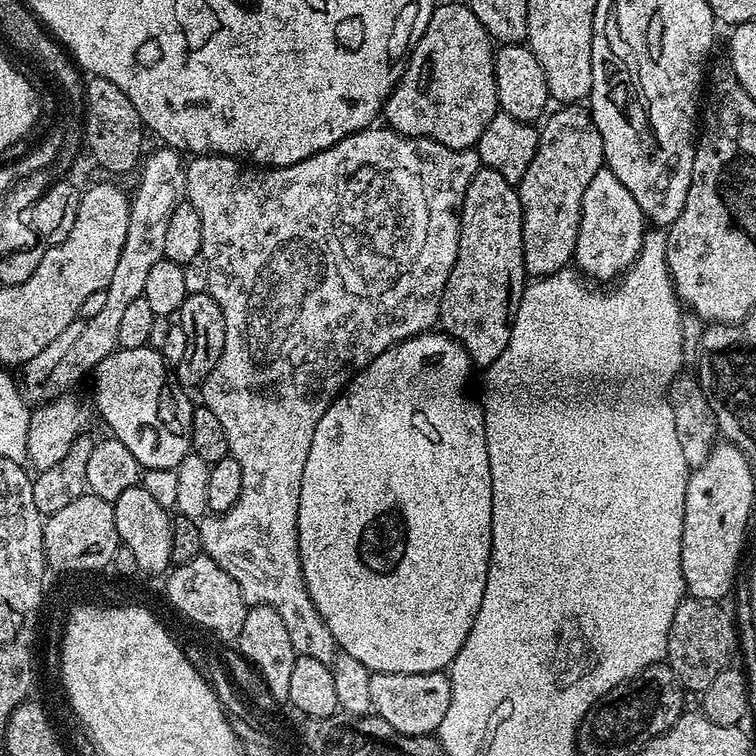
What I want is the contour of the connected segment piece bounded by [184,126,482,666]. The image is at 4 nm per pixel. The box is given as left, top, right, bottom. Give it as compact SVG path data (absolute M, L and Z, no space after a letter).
M387 126L376 127L363 128L361 132L342 138L334 146L284 168L245 166L239 159L231 156L196 154L187 161L184 169L187 203L194 205L198 215L202 217L200 255L208 265L208 293L214 298L214 302L218 302L218 306L222 306L222 314L226 318L226 346L222 346L222 358L218 358L218 366L210 370L210 374L200 385L198 395L204 399L201 400L203 407L214 410L215 416L222 422L222 430L226 430L228 439L228 451L238 462L238 466L242 466L242 494L238 502L234 502L230 510L209 514L199 521L202 552L218 562L218 566L226 570L226 574L230 574L234 582L238 582L238 590L242 590L245 604L265 604L282 614L282 622L286 622L286 630L297 656L318 658L318 662L329 666L338 655L336 639L334 634L330 634L330 626L326 626L322 614L318 614L308 593L300 565L296 529L306 454L310 454L310 442L314 442L314 430L322 414L332 405L333 399L345 391L348 381L367 364L374 362L378 354L418 335L419 332L429 331L439 321L440 299L458 254L460 211L464 205L466 186L470 186L470 178L474 178L474 174L482 167L480 156L473 149L454 150L433 140L401 136Z

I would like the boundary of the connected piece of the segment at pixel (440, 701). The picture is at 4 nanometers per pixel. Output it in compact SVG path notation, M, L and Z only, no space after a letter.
M373 672L370 678L370 702L372 712L382 717L394 730L407 736L432 736L446 718L446 709L450 706L450 678L448 672Z

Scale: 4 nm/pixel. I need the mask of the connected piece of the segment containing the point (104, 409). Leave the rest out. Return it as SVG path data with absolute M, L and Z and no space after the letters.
M117 347L94 370L92 380L92 400L109 428L111 435L134 458L138 458L141 469L170 468L175 469L182 462L182 458L190 455L192 443L190 442L190 422L192 421L193 401L188 401L189 393L176 383L170 365L157 349L150 347L121 348Z

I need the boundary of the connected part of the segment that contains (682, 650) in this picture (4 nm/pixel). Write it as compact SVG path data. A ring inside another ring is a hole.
M686 596L680 600L672 618L674 636L670 638L666 650L672 652L672 655L666 658L666 662L674 670L681 687L689 693L702 694L722 669L731 665L731 658L737 653L735 619L722 607L724 606L717 601Z

